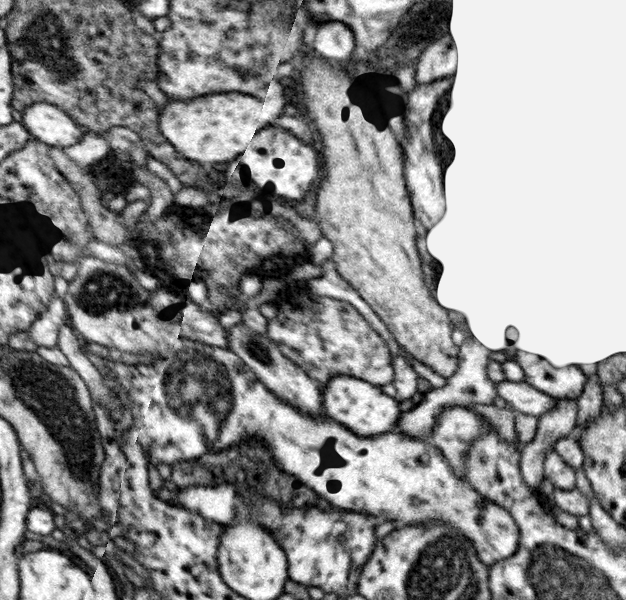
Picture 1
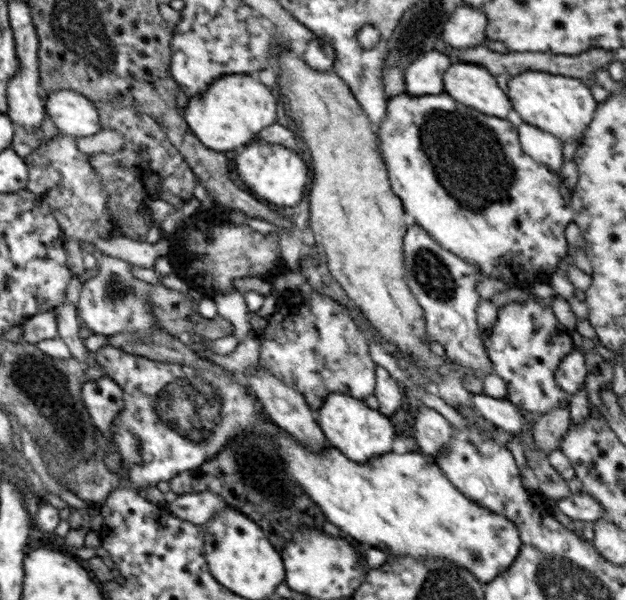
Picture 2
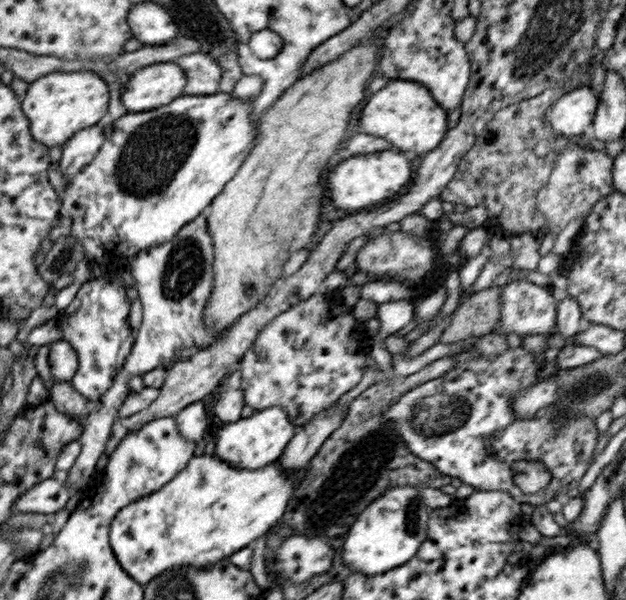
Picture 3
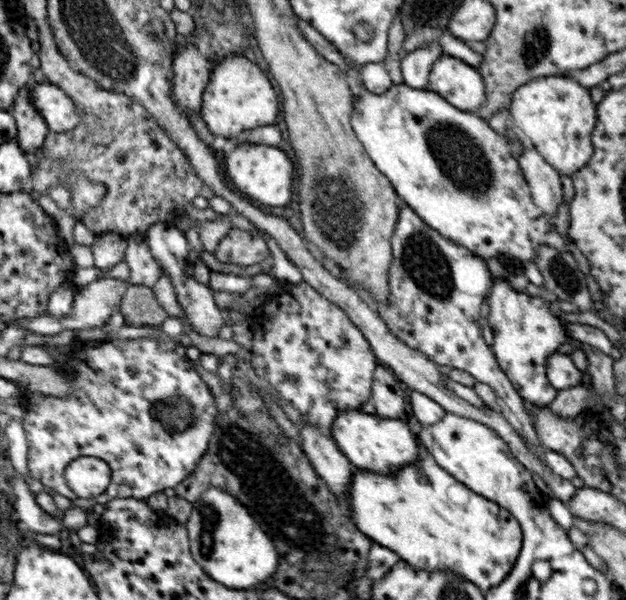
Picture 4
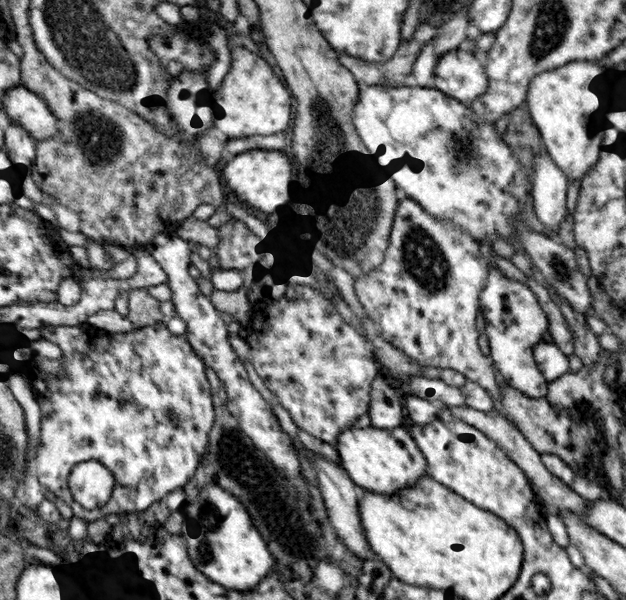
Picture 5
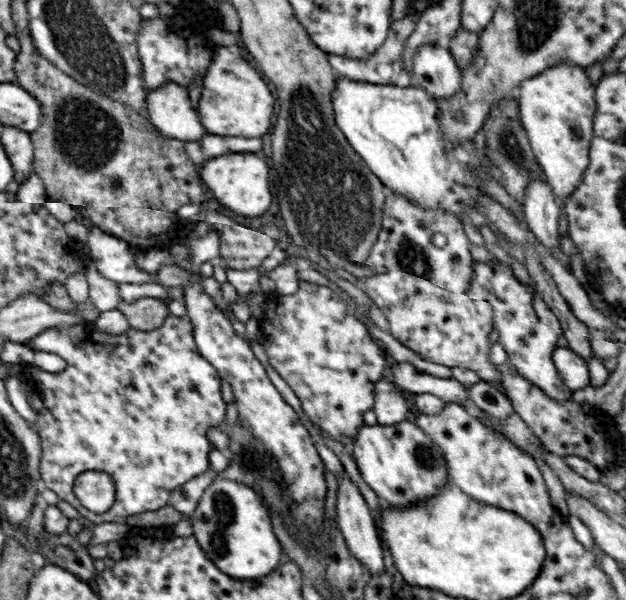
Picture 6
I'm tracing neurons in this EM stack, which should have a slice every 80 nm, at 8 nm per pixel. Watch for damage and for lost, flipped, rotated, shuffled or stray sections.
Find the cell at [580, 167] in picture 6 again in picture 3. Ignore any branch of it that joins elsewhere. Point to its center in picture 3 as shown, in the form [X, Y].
[59, 104]

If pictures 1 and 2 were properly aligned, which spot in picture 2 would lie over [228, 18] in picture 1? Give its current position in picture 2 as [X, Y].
[232, 1]

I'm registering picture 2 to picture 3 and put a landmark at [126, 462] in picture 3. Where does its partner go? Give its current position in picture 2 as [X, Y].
[500, 467]

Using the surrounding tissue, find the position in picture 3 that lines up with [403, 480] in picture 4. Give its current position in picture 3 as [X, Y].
[222, 485]

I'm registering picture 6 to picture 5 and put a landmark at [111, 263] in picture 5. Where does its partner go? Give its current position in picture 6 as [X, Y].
[122, 261]

